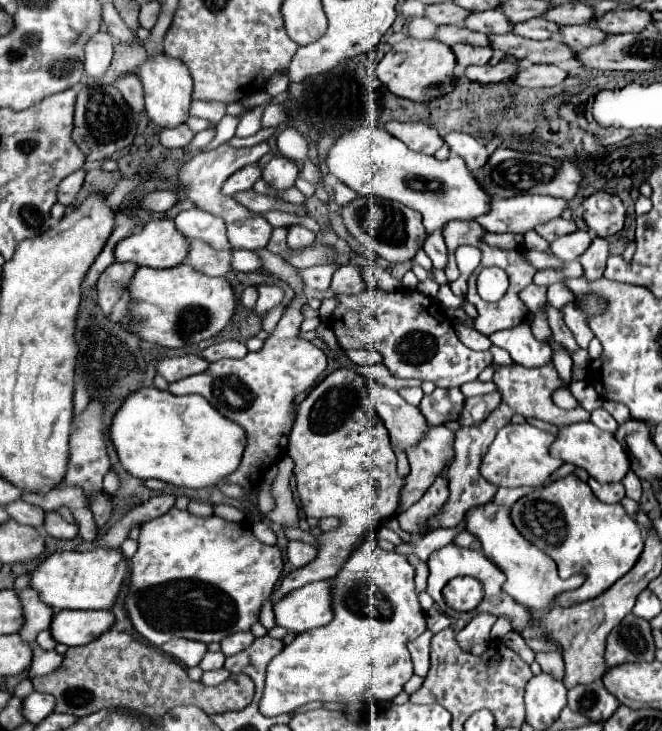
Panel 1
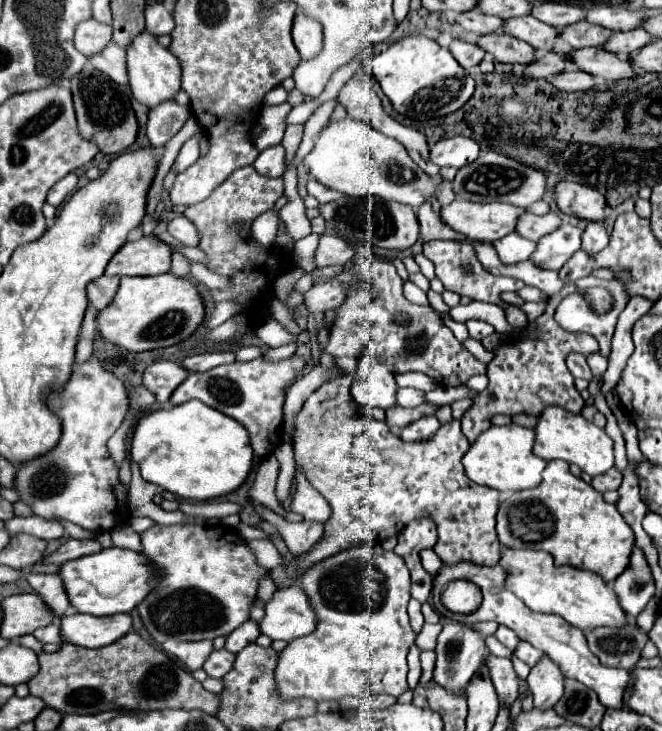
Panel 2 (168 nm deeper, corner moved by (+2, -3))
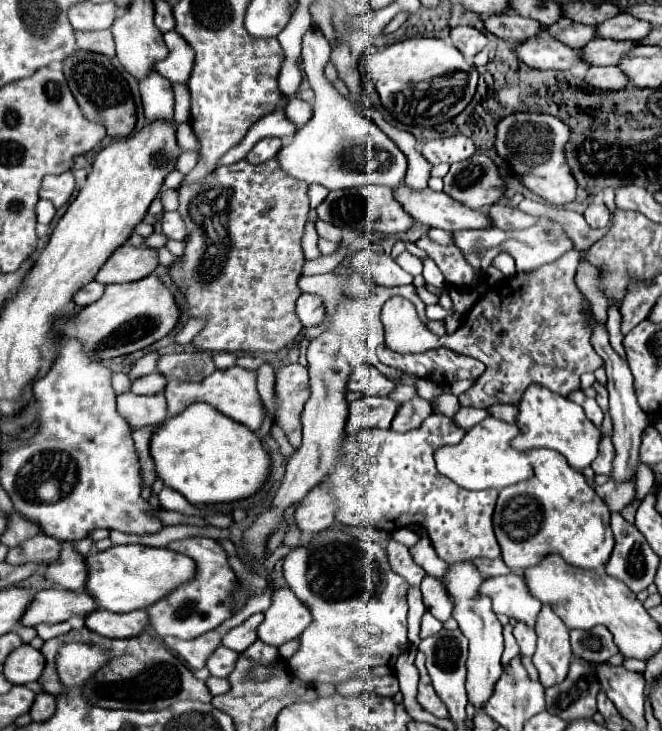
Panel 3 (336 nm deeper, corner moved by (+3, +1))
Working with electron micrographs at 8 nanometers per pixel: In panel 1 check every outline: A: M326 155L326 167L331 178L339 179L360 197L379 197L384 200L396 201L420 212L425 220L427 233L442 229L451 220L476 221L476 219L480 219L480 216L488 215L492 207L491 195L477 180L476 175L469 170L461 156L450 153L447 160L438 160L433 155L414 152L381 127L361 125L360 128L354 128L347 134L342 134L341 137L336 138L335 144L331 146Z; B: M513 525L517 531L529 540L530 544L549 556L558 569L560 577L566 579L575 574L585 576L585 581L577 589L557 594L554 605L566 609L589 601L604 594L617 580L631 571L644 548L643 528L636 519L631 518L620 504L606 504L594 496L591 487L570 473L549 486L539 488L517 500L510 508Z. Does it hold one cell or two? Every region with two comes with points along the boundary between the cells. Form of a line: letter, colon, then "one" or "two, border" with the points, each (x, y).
A: one
B: one

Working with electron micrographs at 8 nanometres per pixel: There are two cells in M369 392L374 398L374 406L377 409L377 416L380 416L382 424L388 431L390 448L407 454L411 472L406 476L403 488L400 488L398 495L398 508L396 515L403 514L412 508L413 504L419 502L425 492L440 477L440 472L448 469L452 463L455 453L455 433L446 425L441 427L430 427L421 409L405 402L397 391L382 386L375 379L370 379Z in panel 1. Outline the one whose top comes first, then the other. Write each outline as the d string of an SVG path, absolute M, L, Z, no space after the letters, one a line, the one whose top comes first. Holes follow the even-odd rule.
M370 379L369 392L374 398L377 416L388 431L390 448L407 453L429 432L429 423L421 409L405 402L397 391Z
M444 425L441 427L429 427L429 432L425 439L421 440L412 450L407 451L411 472L406 476L403 488L400 488L396 515L403 514L403 512L412 508L413 504L419 502L436 478L440 477L440 472L448 469L454 456L456 456L454 445L455 433Z

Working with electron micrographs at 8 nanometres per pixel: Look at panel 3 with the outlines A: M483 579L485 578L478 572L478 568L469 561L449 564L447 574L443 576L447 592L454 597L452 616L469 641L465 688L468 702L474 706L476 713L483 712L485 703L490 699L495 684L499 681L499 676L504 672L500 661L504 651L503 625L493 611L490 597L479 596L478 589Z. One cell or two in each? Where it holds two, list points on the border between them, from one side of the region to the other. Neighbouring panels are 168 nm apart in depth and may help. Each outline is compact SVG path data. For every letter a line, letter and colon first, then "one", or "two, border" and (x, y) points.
A: one

